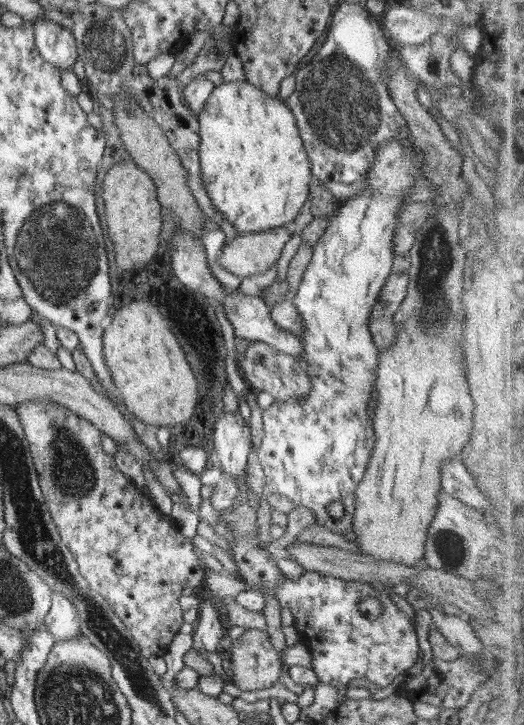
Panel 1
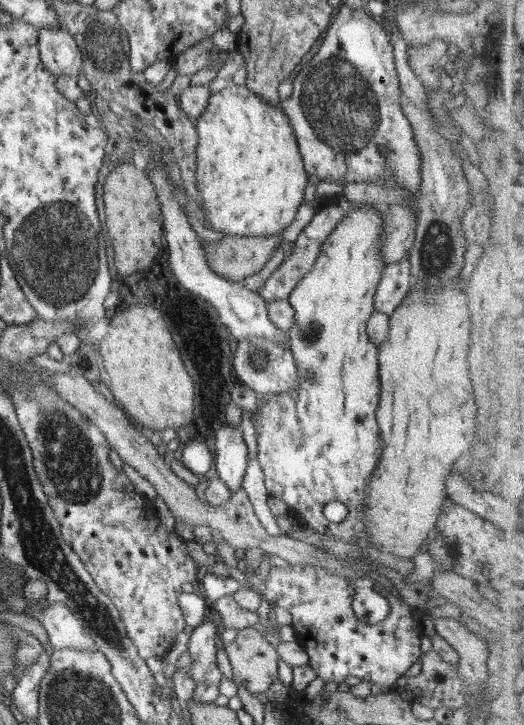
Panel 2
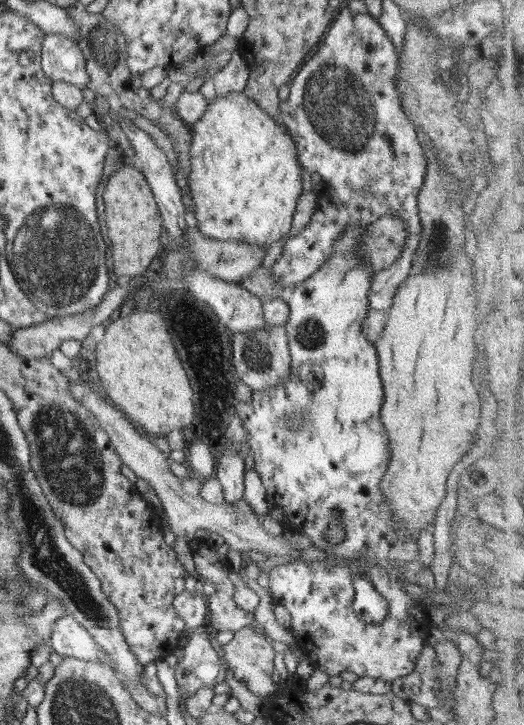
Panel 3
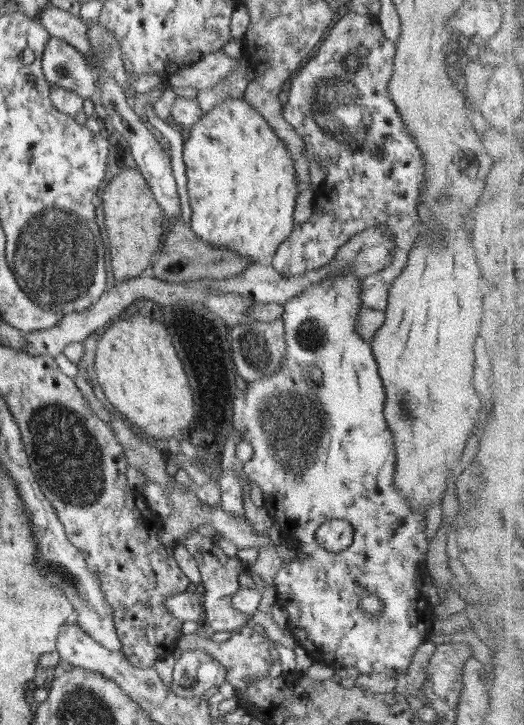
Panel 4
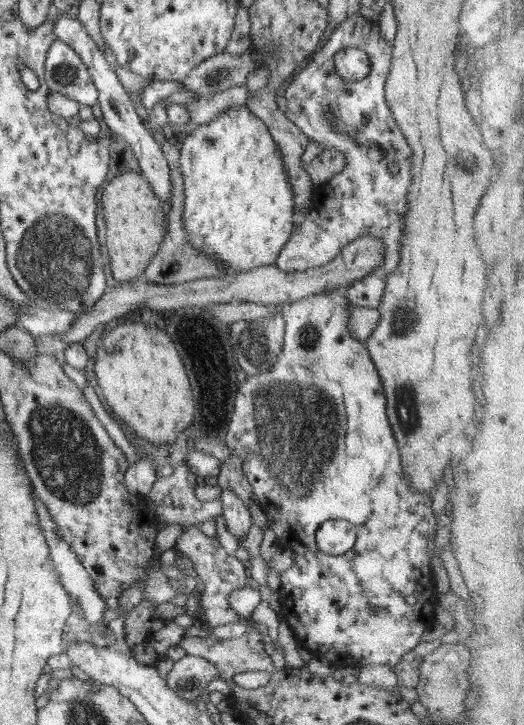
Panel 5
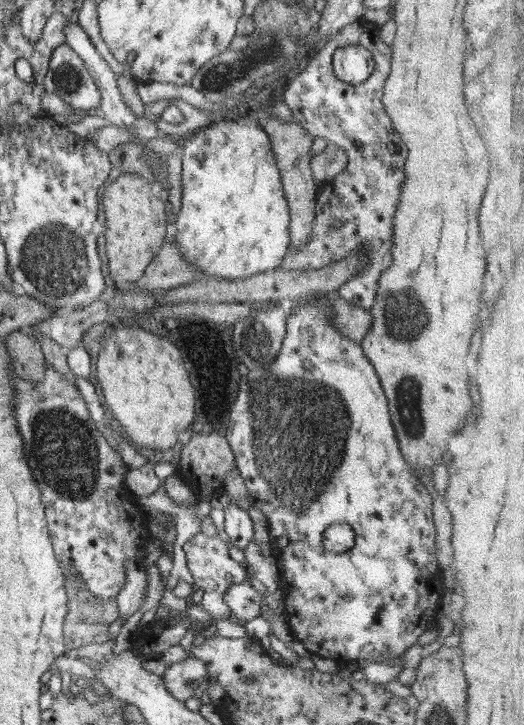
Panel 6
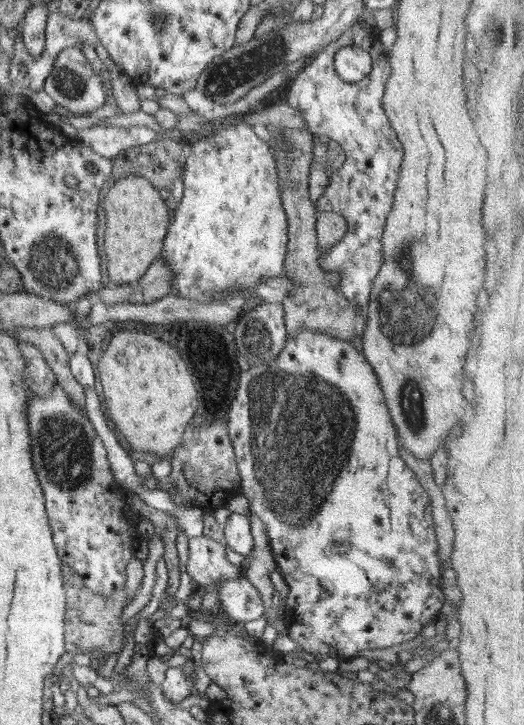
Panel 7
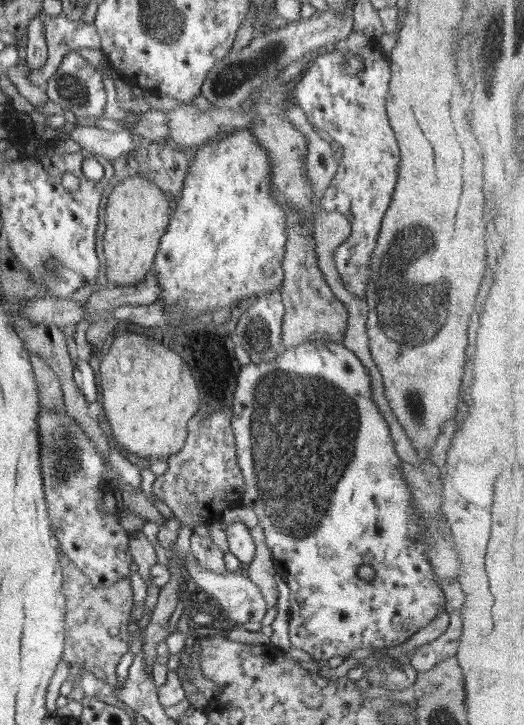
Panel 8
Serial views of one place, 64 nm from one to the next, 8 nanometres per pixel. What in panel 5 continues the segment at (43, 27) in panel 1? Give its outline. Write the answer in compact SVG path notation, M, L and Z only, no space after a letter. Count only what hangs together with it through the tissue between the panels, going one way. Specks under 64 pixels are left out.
M60 39L46 52L44 78L49 92L60 92L80 106L97 108L99 94L90 72L75 50Z

